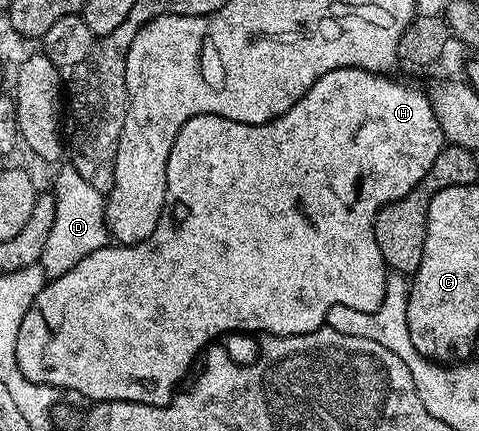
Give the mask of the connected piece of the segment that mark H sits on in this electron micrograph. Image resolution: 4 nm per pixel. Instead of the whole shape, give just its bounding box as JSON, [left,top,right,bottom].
[16,69,446,405]

